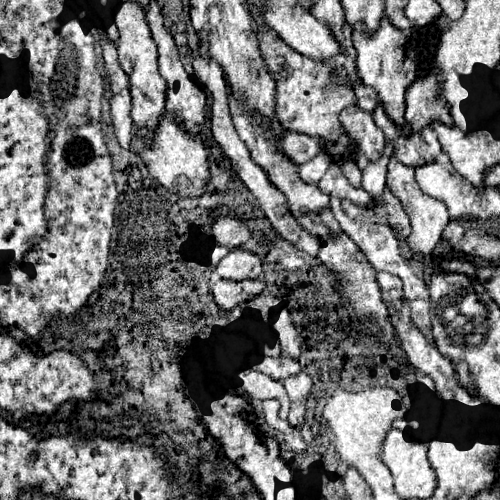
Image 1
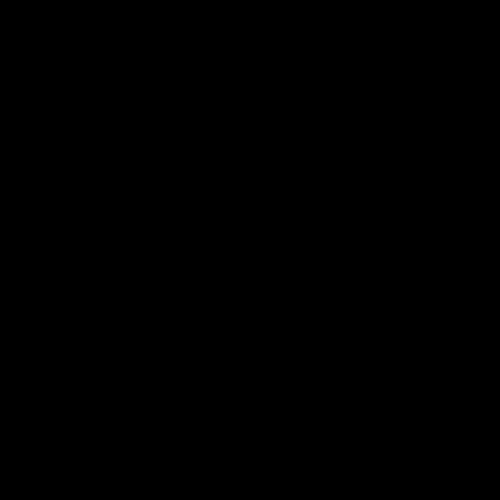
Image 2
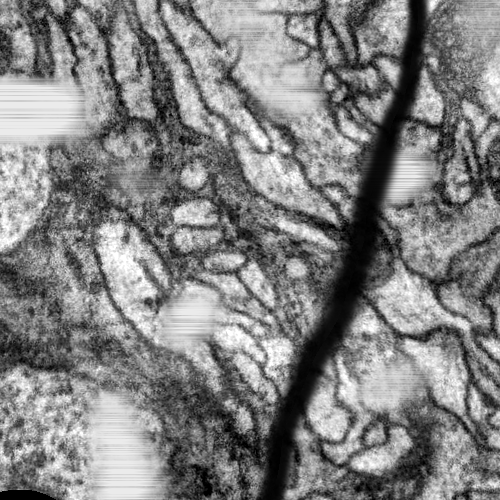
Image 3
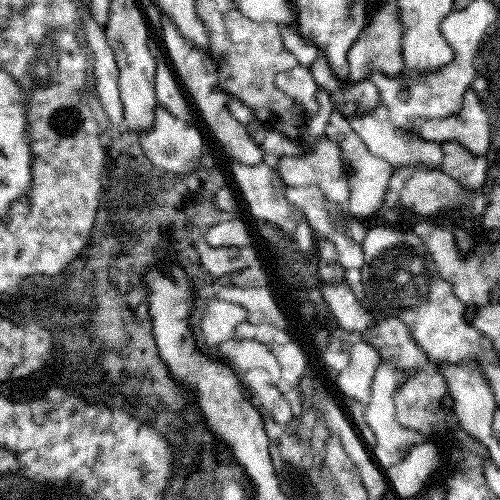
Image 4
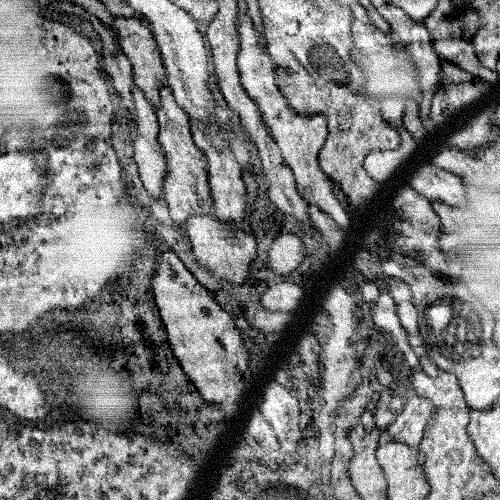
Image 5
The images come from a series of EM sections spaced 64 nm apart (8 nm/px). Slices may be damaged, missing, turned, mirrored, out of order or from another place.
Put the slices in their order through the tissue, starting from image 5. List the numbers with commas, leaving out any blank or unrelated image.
5, 3, 4, 1

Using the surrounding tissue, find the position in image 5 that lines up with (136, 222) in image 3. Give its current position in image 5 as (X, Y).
(213, 300)

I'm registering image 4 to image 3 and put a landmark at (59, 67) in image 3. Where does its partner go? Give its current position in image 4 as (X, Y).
(105, 84)

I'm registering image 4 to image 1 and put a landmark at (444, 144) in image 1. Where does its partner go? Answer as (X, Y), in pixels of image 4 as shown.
(388, 105)

